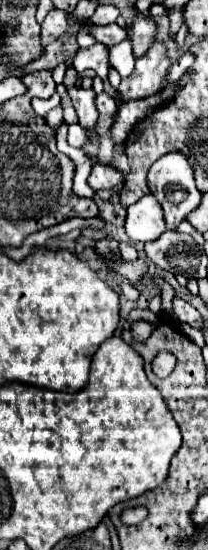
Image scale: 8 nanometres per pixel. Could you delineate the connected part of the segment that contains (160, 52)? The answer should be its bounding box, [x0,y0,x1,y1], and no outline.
[119,41,171,101]

